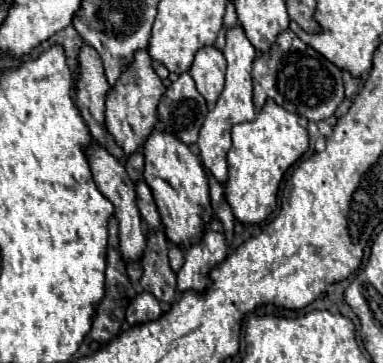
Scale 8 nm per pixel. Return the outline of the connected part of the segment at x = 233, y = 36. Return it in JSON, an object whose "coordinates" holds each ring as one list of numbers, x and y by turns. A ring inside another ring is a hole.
{"coordinates":[[240,24,232,26,226,30,226,48,224,48,224,58,228,62,228,72,226,72,226,86,220,94,220,100,214,104,214,108,208,112,204,126,200,130,200,138,198,138,198,148,200,148,200,158,204,162,204,166,216,176,218,182,226,180,226,172,228,172,228,164,226,164,226,152,232,146,230,140,230,130,234,124,238,122,246,122,246,120,254,120,256,118,256,110,254,110,254,102,252,102,252,64,256,60,256,48,250,44,250,40,246,38,246,32]]}

